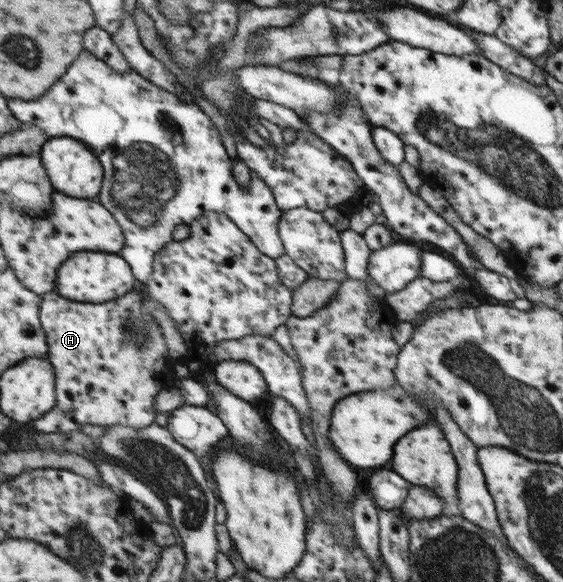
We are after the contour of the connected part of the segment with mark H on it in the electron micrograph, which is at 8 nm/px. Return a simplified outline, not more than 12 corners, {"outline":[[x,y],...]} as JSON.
{"outline":[[146,294],[42,296],[42,433],[148,428],[173,368]]}

